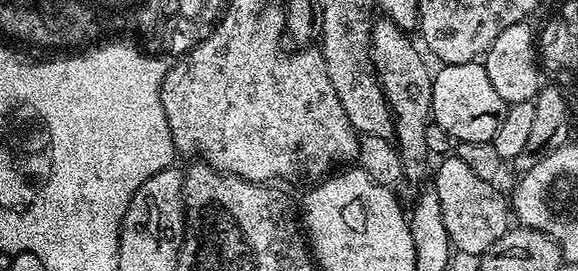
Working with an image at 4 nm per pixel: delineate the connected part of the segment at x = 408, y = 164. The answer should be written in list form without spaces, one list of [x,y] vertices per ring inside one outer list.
[[[388,17],[378,18],[373,25],[371,53],[377,78],[389,103],[394,121],[394,138],[403,165],[403,177],[413,184],[428,178],[431,163],[427,149],[426,125],[431,121],[433,106],[433,73],[408,32],[399,29]]]

